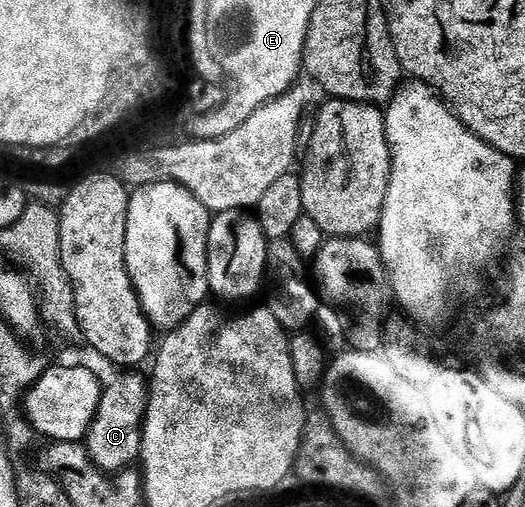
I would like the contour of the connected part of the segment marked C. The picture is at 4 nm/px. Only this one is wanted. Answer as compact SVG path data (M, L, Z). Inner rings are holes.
M120 373L111 383L107 382L102 388L100 405L96 409L96 417L88 429L84 440L86 452L90 454L90 460L97 467L107 473L117 473L133 468L139 462L142 453L142 426L146 420L146 410L150 400L150 388L145 378L141 379L138 373Z

